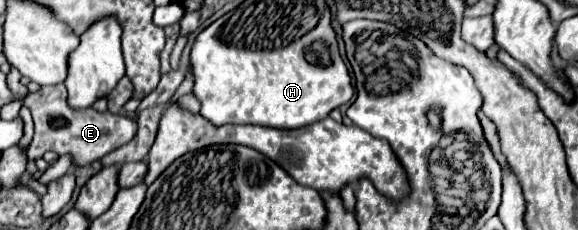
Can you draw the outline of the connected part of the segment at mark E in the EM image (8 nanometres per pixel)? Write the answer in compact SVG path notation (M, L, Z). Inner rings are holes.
M52 85L52 87L40 87L36 93L28 93L22 99L22 105L30 109L34 117L34 139L28 147L28 159L36 161L46 151L54 151L58 155L72 155L72 165L84 167L98 159L102 159L106 153L126 145L136 135L136 123L132 123L126 117L118 117L112 113L98 113L94 109L88 111L72 111L66 103L66 87Z

